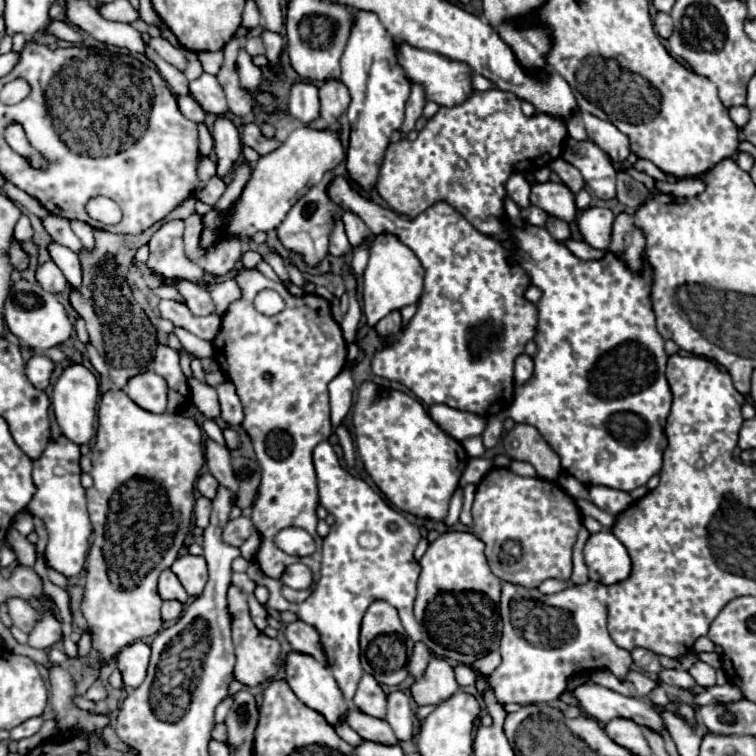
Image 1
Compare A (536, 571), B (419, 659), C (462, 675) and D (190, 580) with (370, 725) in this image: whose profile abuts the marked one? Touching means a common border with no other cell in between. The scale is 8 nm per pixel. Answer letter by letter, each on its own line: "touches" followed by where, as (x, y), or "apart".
A: apart
B: apart
C: apart
D: apart

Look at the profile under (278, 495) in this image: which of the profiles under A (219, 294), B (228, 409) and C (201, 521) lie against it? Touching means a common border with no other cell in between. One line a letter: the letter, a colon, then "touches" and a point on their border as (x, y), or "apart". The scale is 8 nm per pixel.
A: touches (237, 298)
B: touches (239, 399)
C: apart

